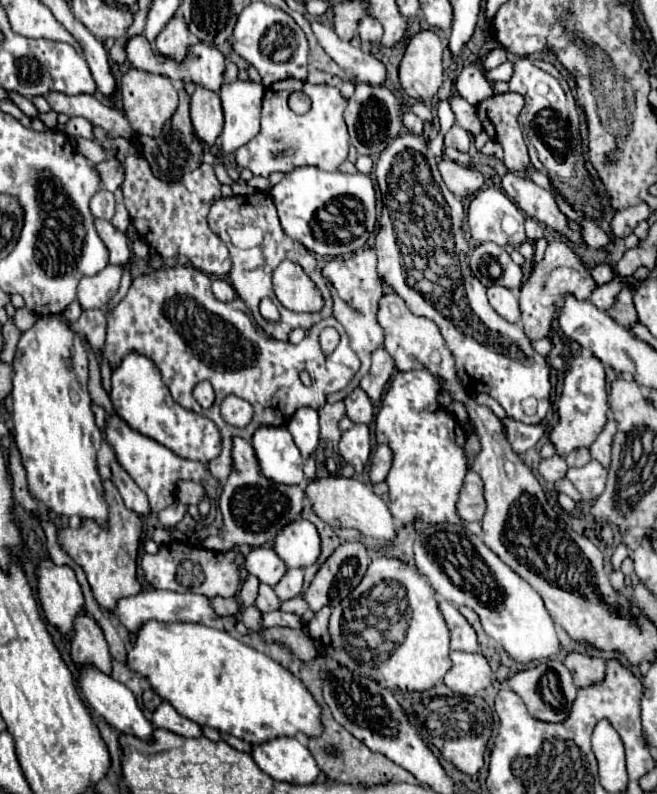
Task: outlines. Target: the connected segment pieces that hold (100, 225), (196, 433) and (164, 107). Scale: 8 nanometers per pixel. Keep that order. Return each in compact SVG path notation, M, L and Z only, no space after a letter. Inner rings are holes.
M94 220L94 224L96 224L98 236L106 244L106 248L110 250L110 264L124 268L124 278L122 278L124 282L120 282L120 290L114 296L114 300L110 302L110 306L114 306L120 302L120 298L130 288L130 282L128 282L130 280L130 270L128 270L128 266L130 266L130 242L128 242L128 236L124 232L120 232L118 228L114 228L110 222Z
M134 352L128 354L122 360L120 368L114 370L110 398L112 398L116 414L122 420L126 420L140 434L154 438L162 446L170 448L178 456L188 458L188 460L208 462L220 454L222 438L220 438L220 430L214 426L214 422L210 422L210 418L206 418L202 414L194 414L190 410L186 412L186 408L178 406L172 400L170 392L166 390L166 384L162 382L154 362L150 362L142 354L134 354Z
M130 68L120 82L120 92L122 92L124 114L126 114L132 130L136 134L158 138L158 134L162 132L162 126L172 118L172 114L178 106L178 86L166 76Z

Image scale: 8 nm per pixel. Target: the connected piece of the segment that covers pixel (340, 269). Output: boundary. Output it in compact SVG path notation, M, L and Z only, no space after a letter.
M362 248L354 254L348 254L348 256L338 256L338 258L332 258L326 262L326 266L322 268L322 276L330 282L332 290L334 290L334 308L332 308L332 316L344 326L346 334L350 336L350 348L358 354L362 366L360 370L356 372L356 376L348 382L346 390L340 390L340 392L334 392L326 398L328 404L334 404L338 400L344 400L358 384L360 380L368 374L370 370L370 356L376 348L380 348L384 344L384 330L382 326L378 324L376 320L376 312L378 312L378 300L382 298L384 294L384 288L382 288L382 278L376 270L376 254L372 248Z

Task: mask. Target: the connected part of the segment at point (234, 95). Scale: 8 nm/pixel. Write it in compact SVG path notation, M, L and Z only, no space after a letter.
M236 80L222 86L220 100L224 110L224 130L220 134L224 154L236 152L260 130L260 104L264 86Z

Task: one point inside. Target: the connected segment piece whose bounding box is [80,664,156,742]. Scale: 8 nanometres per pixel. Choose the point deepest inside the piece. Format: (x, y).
(113, 701)

